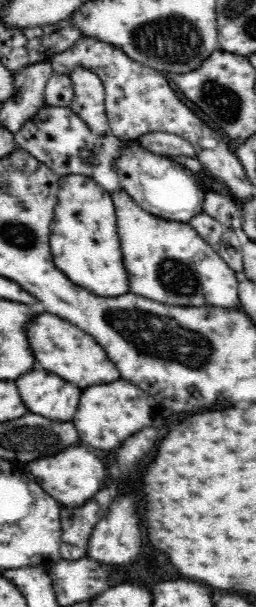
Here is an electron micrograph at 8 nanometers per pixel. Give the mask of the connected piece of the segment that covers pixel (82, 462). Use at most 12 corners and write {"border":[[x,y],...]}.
{"border":[[80,444],[22,466],[61,507],[82,506],[104,462]]}

